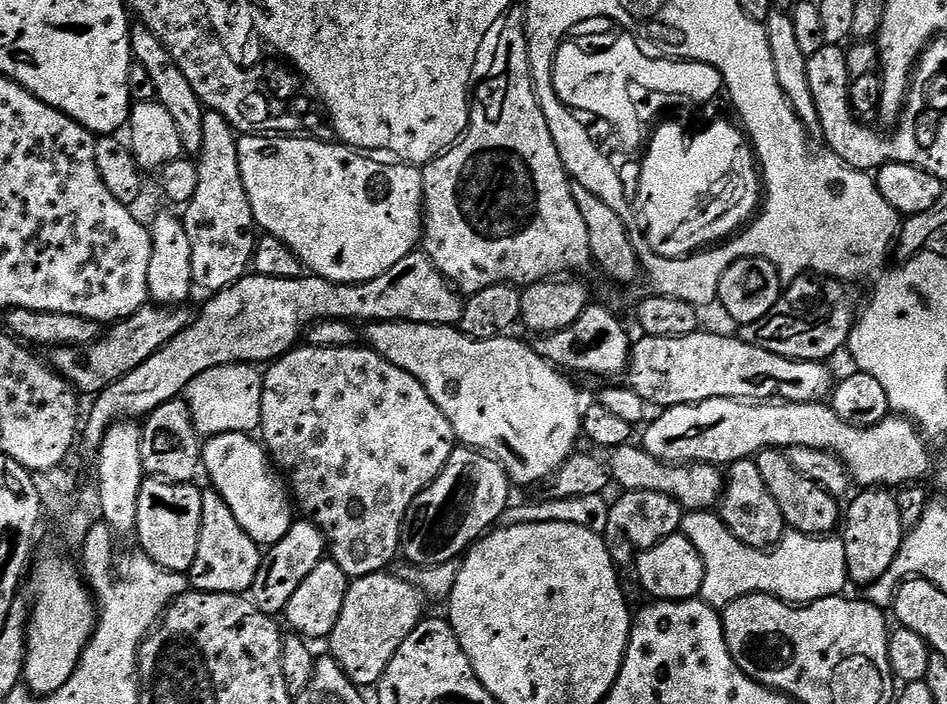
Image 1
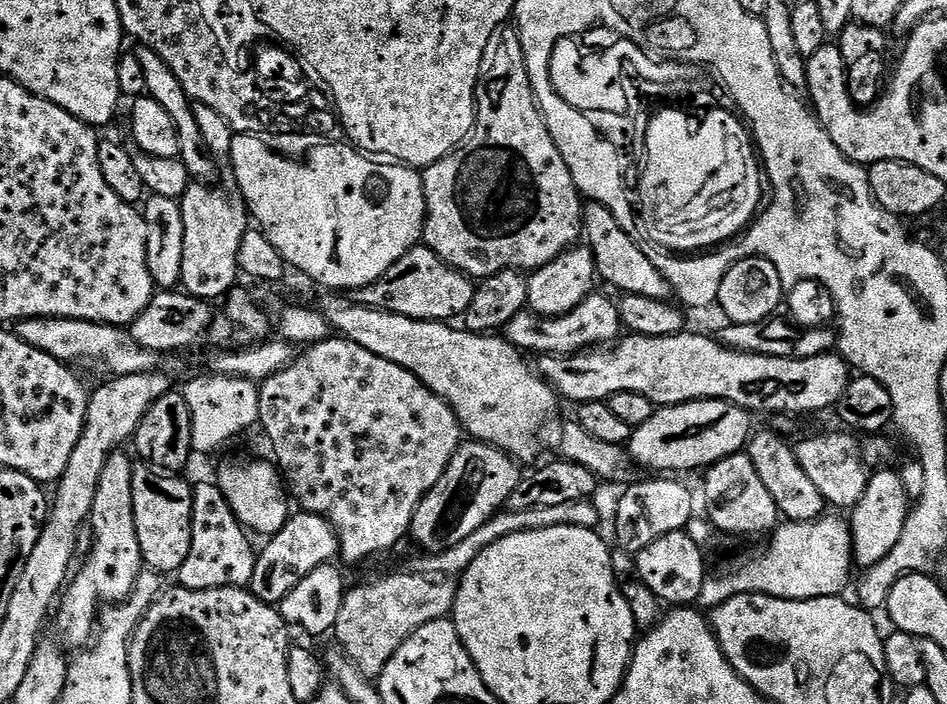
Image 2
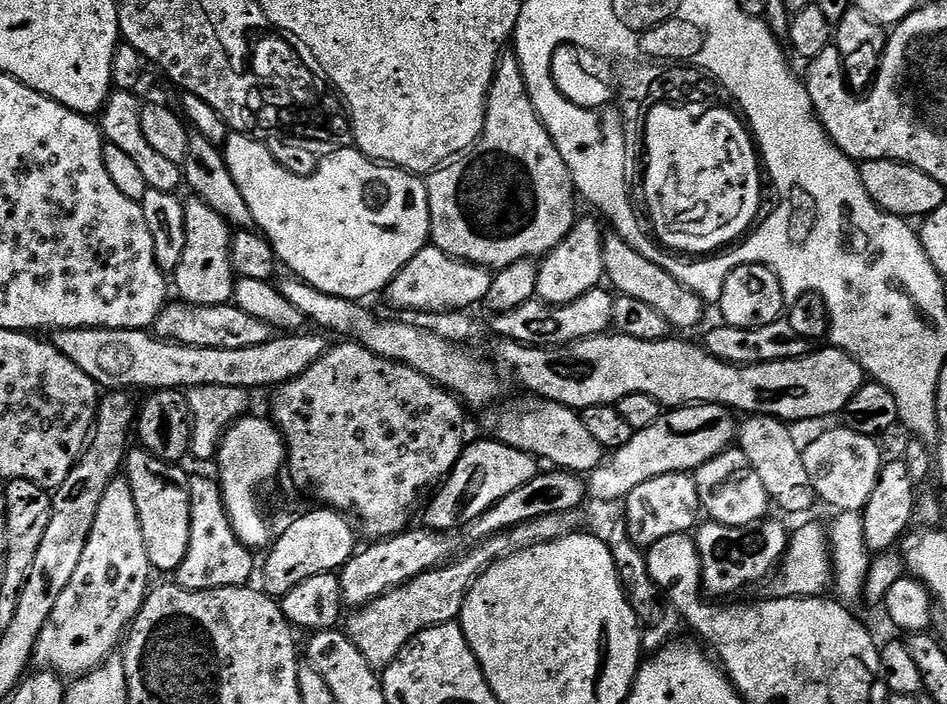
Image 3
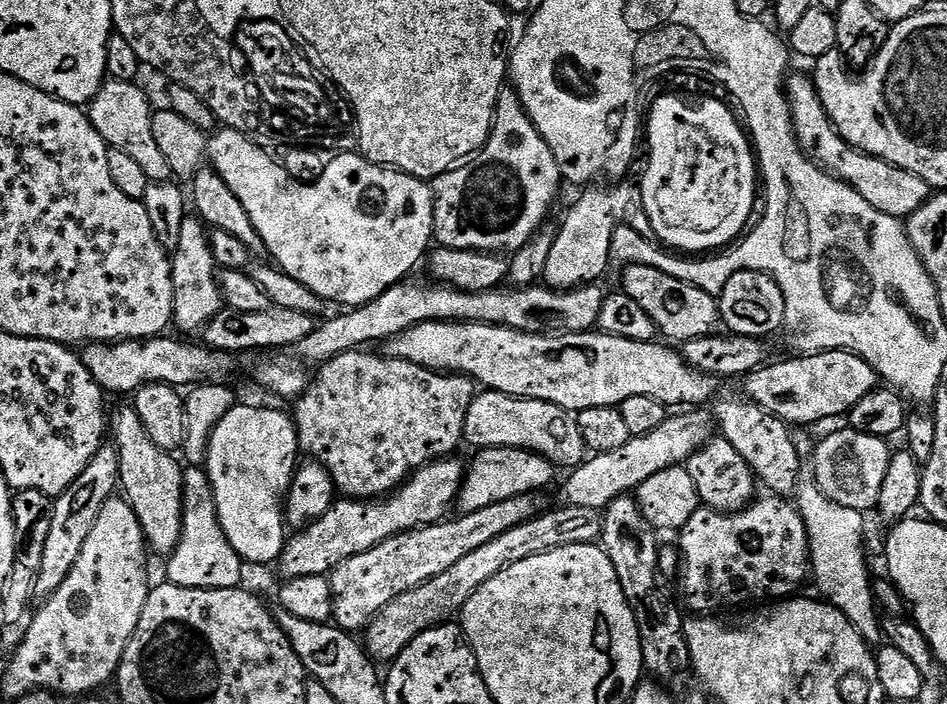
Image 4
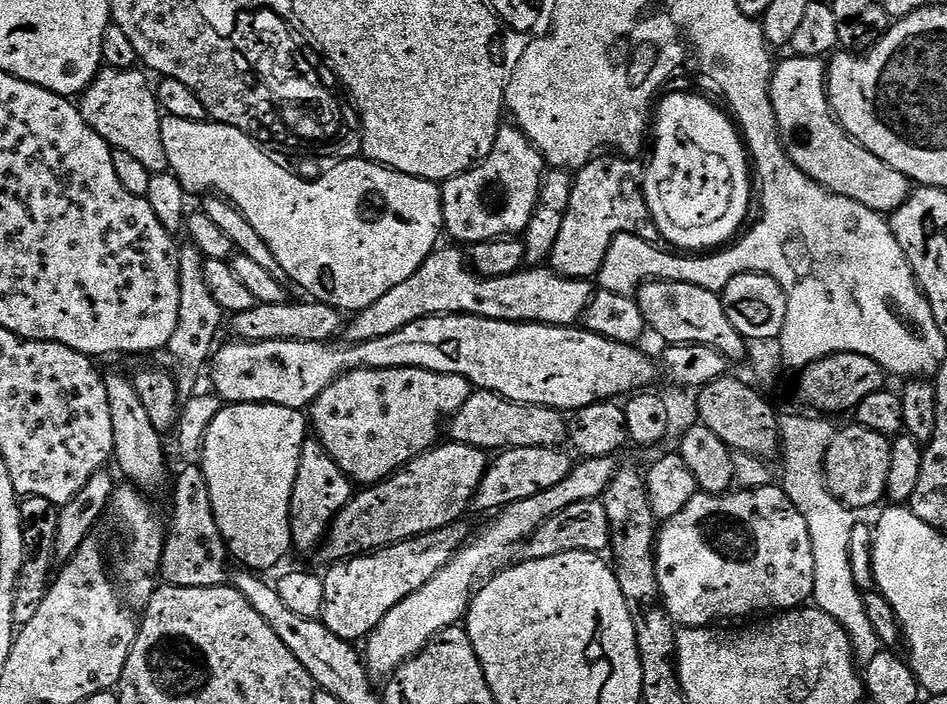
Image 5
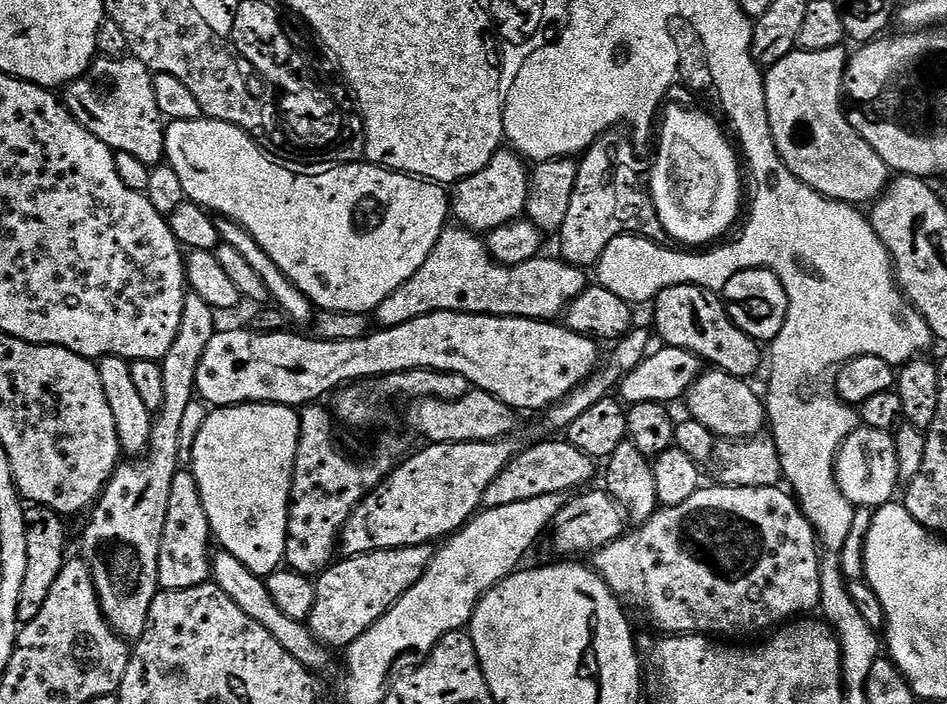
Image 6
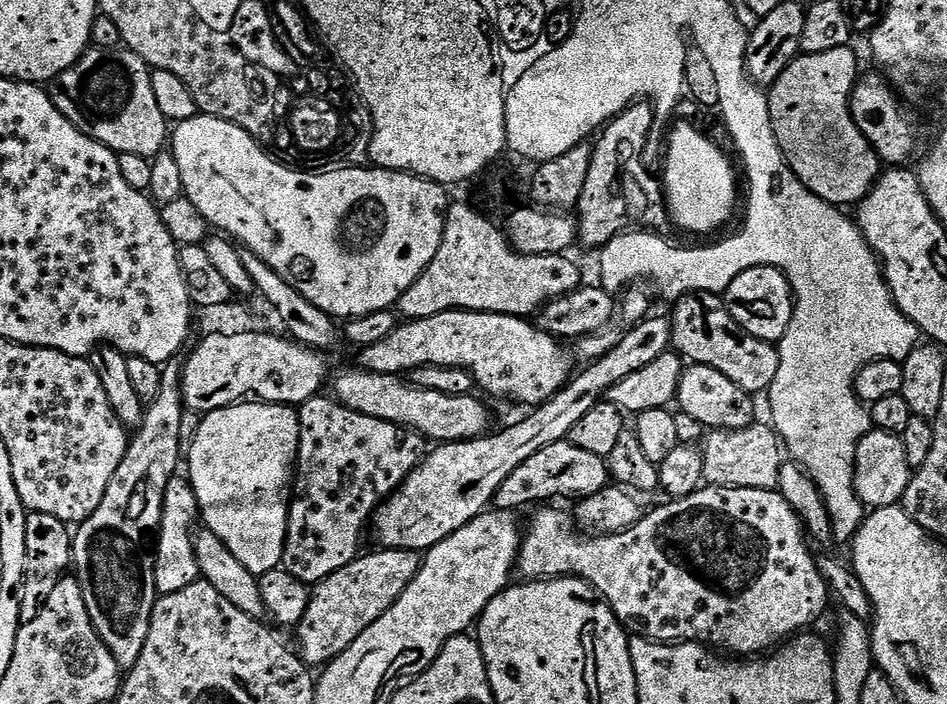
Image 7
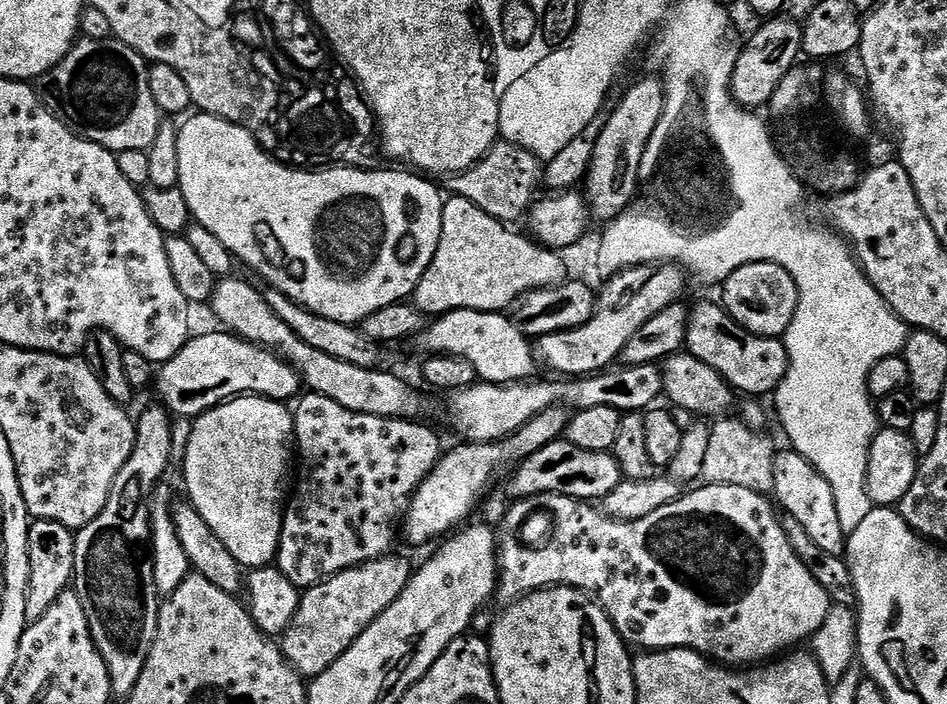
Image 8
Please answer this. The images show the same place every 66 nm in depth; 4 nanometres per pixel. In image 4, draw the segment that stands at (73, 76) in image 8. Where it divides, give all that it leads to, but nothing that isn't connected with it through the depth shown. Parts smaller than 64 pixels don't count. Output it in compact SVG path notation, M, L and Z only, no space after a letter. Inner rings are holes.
M105 79L87 109L88 119L92 121L100 137L108 143L109 148L123 150L146 173L146 178L151 183L162 184L171 181L173 175L170 162L166 162L166 156L162 154L158 142L154 139L151 119L147 115L139 116L136 112L128 112L124 116L124 104L144 104L148 100L147 94L138 85L136 82Z

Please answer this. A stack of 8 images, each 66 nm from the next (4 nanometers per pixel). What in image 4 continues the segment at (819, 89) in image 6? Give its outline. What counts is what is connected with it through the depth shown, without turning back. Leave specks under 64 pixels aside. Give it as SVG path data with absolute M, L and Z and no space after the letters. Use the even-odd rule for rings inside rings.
M789 75L786 80L786 91L788 105L792 111L792 129L798 146L809 160L813 160L831 176L843 180L845 184L858 190L858 194L862 194L862 198L866 198L866 202L870 202L870 206L874 206L874 210L882 214L907 218L914 214L914 210L918 210L918 206L925 204L930 189L926 182L922 182L922 178L918 178L918 174L902 170L885 160L868 156L857 148L852 148L841 138L836 127L828 121L826 110L818 98L816 81L811 75Z

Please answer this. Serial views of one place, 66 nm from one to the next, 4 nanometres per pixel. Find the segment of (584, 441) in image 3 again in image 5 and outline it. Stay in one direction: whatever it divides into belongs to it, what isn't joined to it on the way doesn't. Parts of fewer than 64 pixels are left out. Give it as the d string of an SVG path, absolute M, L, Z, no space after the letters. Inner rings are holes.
M483 390L473 391L472 396L466 398L466 406L462 406L447 421L446 432L447 435L448 432L452 435L449 437L455 443L485 450L507 450L526 446L560 448L569 443L568 421L565 413L557 408L519 404Z

